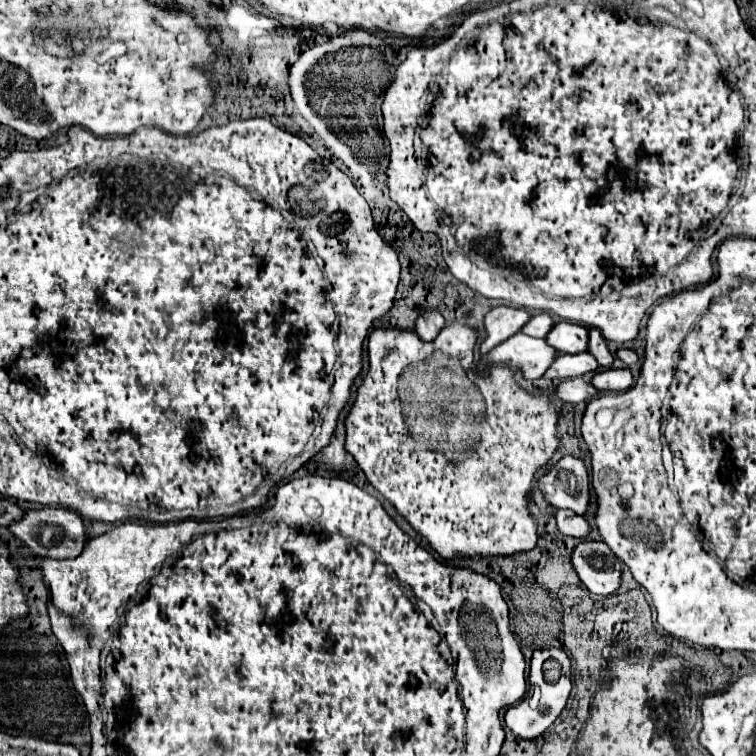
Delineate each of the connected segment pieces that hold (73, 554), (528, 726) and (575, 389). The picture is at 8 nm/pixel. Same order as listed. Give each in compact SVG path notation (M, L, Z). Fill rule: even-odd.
M41 508L41 510L27 510L19 524L9 528L21 542L25 542L37 556L49 556L55 560L77 558L87 544L87 534L83 526L83 518L73 510L63 508Z
M547 648L547 650L535 650L533 658L531 658L531 668L529 668L529 690L525 694L525 698L517 704L511 706L505 712L505 724L511 728L511 732L515 732L517 736L525 738L525 740L533 740L537 736L541 736L555 720L557 716L563 712L567 698L571 694L571 660L565 654L563 648ZM553 658L561 664L561 676L557 682L547 682L545 674L543 674L543 664Z
M573 378L573 380L565 380L563 384L557 386L557 398L567 402L567 404L579 404L583 400L591 400L597 396L597 388L583 378Z

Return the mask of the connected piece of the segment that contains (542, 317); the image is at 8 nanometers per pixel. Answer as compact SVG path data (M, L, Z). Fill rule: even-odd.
M541 312L541 314L535 314L527 322L527 328L523 328L523 332L529 334L529 336L535 336L535 338L545 338L553 326L555 326L553 316L547 314L547 312Z

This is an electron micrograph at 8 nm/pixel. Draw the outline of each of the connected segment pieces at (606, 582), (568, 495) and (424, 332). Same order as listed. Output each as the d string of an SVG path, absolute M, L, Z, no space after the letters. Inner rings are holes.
M581 542L573 550L571 560L591 594L611 596L619 590L623 566L605 542Z
M561 458L551 472L539 478L539 488L555 508L569 508L579 516L587 514L591 502L589 474L579 458Z
M419 308L419 318L415 322L415 330L421 336L421 340L433 340L437 336L437 332L443 328L445 320L437 310L425 310Z

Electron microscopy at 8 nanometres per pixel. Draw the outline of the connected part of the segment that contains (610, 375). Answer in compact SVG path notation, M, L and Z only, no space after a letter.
M623 368L623 370L599 370L593 380L591 380L601 392L623 392L631 388L633 384L633 374Z

